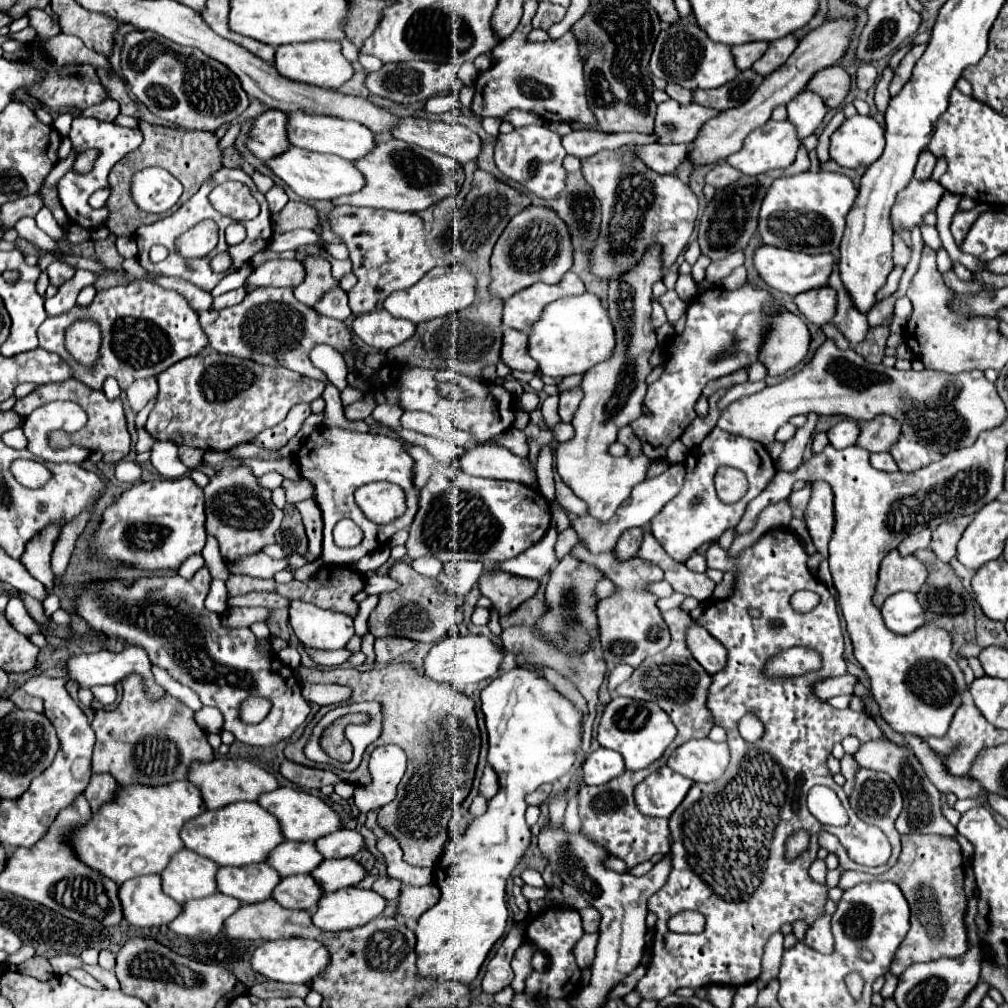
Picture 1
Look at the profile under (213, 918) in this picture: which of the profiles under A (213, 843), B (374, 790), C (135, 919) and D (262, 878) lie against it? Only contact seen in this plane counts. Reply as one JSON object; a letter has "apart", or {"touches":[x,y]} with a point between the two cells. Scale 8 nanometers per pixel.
{"A":"apart","B":"apart","C":{"touches":[176,916]},"D":{"touches":[230,895]}}

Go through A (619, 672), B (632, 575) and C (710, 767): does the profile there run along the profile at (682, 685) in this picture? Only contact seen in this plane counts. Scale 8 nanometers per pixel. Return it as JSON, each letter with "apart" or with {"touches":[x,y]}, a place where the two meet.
{"A":{"touches":[624,680]},"B":{"touches":[661,650]},"C":{"touches":[685,742]}}

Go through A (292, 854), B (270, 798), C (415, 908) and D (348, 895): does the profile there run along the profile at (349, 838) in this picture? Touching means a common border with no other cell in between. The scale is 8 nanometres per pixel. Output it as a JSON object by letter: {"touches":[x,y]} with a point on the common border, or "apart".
{"A":{"touches":[317,848]},"B":{"touches":[328,834]},"C":"apart","D":"apart"}

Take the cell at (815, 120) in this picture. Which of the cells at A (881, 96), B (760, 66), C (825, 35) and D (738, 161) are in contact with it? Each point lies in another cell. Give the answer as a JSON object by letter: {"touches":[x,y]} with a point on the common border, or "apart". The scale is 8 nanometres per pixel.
{"A":"apart","B":"apart","C":{"touches":[794,97]},"D":{"touches":[794,128]}}

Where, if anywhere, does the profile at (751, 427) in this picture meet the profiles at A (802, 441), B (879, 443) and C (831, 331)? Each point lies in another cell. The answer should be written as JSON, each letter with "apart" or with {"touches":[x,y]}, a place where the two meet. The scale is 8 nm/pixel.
{"A":{"touches":[814,412]},"B":{"touches":[884,414]},"C":{"touches":[837,344]}}

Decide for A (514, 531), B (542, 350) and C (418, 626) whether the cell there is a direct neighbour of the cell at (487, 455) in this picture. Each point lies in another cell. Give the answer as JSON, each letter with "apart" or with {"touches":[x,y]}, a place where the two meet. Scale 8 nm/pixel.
{"A":{"touches":[493,478]},"B":"apart","C":"apart"}

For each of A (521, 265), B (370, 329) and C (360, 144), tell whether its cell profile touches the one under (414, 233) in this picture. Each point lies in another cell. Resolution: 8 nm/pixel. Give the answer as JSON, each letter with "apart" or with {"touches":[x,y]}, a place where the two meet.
{"A":"apart","B":{"touches":[369,312]},"C":"apart"}

